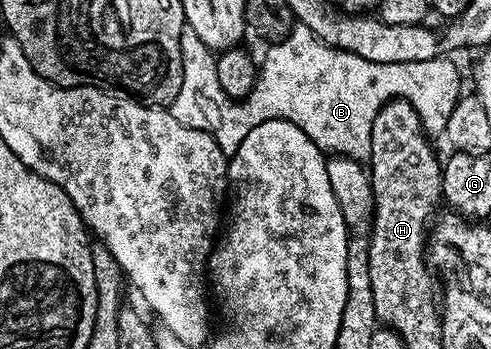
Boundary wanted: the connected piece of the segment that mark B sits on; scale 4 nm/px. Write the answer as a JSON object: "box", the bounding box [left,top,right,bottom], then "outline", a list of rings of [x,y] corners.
{"box":[169,23,461,162],"outline":[[[296,23],[291,33],[276,44],[267,48],[263,62],[258,65],[258,76],[248,96],[236,102],[223,92],[218,85],[215,73],[216,57],[211,49],[206,48],[193,34],[193,30],[184,27],[181,34],[181,58],[183,59],[183,81],[177,98],[169,105],[169,111],[177,122],[190,128],[204,128],[221,146],[221,150],[229,158],[245,142],[245,134],[253,130],[253,126],[261,126],[261,122],[270,120],[288,120],[293,122],[310,138],[319,151],[324,154],[348,156],[360,162],[370,161],[371,131],[377,114],[390,100],[408,100],[417,110],[428,137],[442,137],[449,126],[449,114],[453,114],[453,106],[457,106],[461,95],[459,89],[459,72],[444,58],[436,58],[429,62],[369,62],[352,52],[334,48],[327,44],[309,26]]]}

